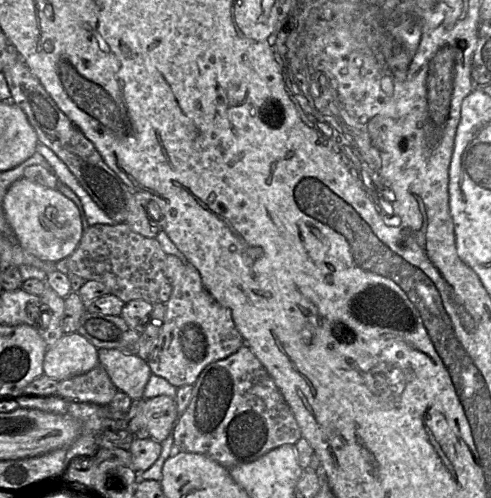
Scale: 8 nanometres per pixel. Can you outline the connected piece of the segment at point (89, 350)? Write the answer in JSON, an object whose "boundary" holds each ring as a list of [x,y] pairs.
{"boundary":[[[74,332],[64,334],[53,347],[47,349],[43,373],[60,382],[87,373],[98,365],[98,349],[78,332]]]}

